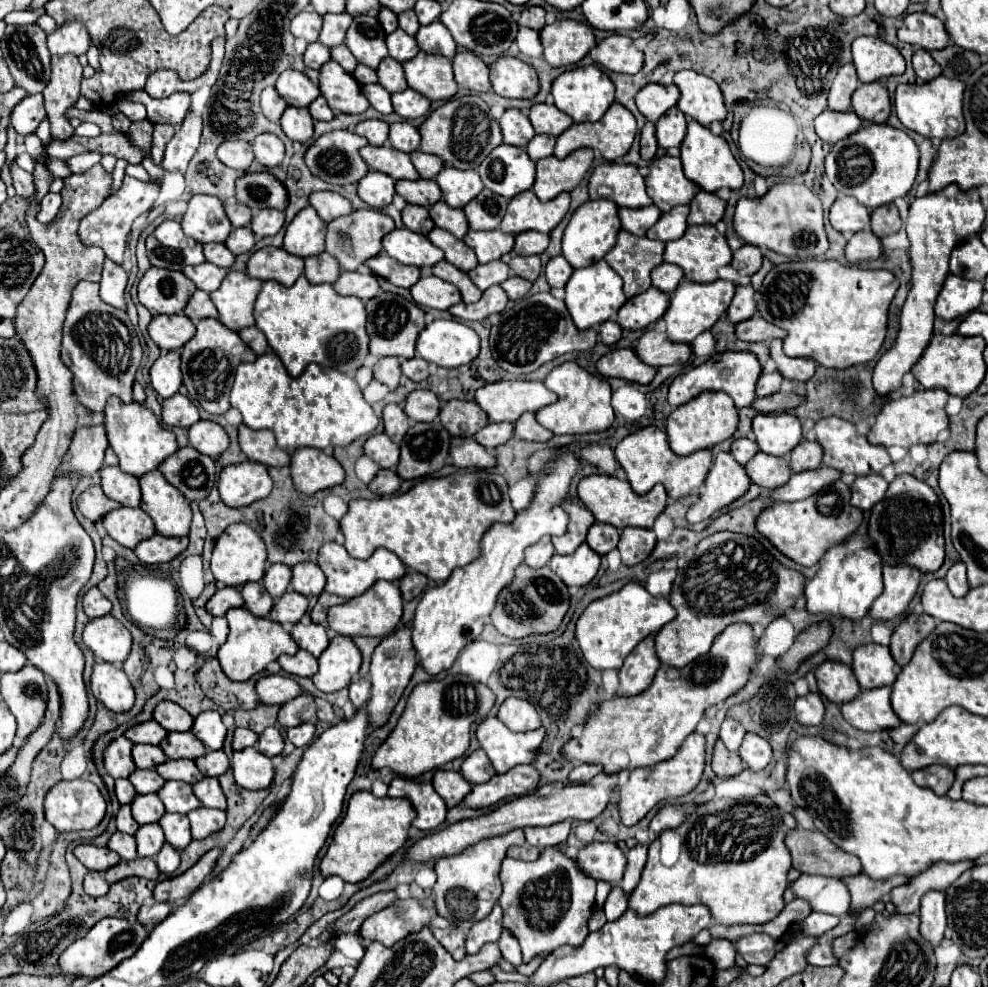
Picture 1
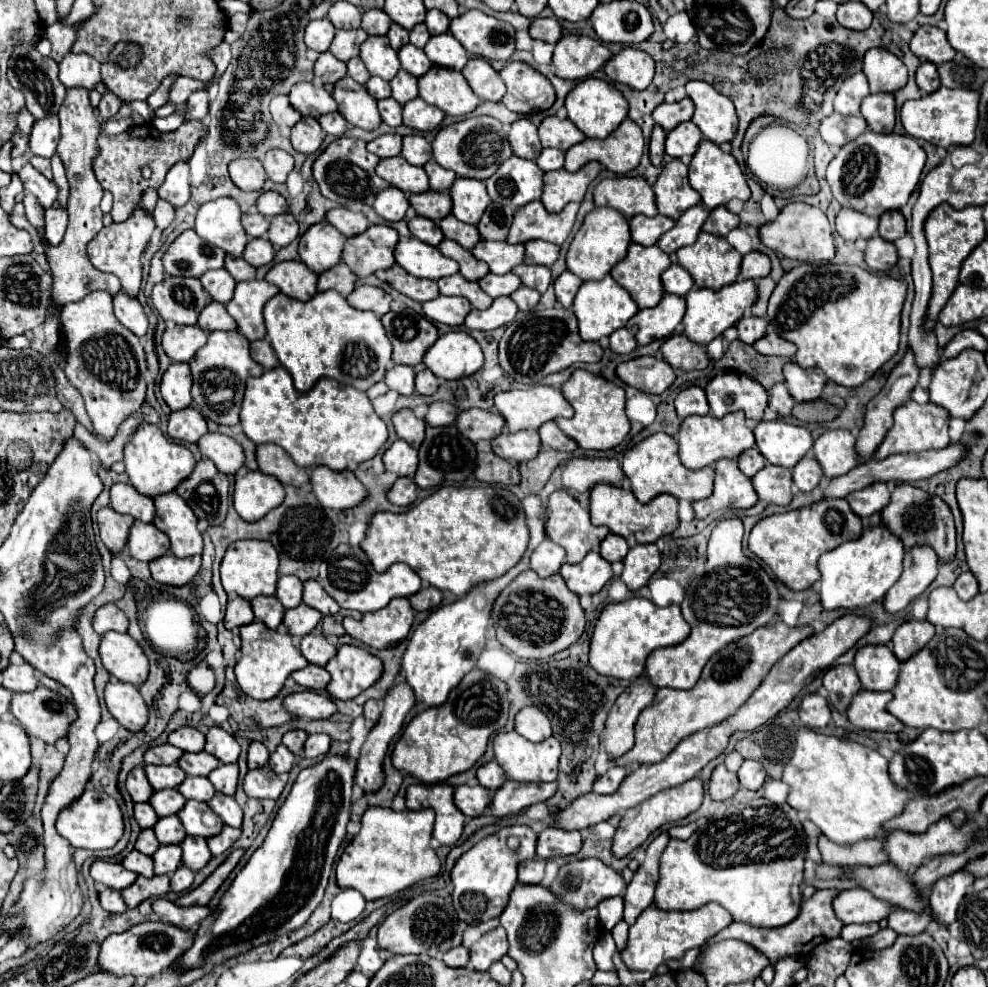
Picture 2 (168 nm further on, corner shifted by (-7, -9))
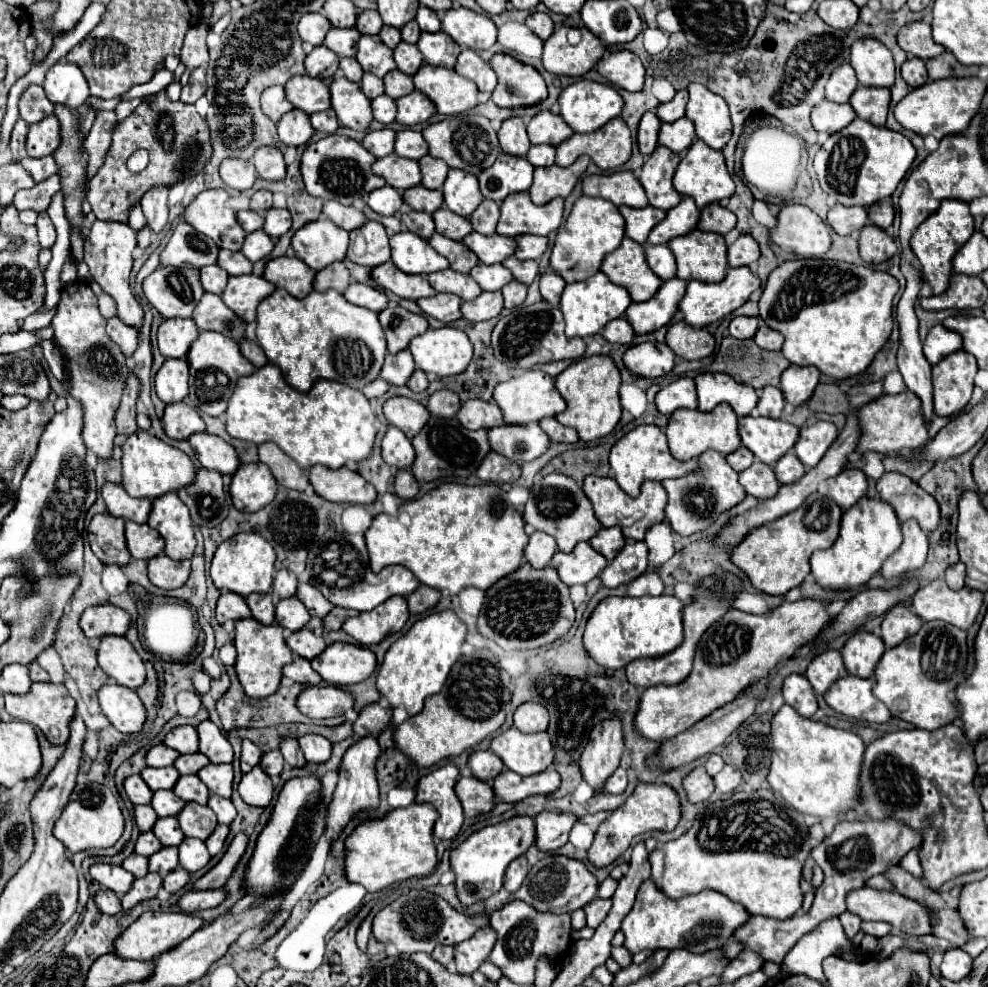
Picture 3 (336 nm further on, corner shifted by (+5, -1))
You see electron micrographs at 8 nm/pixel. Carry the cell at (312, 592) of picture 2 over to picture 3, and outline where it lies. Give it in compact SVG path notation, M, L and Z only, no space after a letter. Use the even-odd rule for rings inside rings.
M300 583L296 597L306 605L306 609L310 611L312 617L324 619L334 607L330 601L326 601L324 595L318 595L318 591L314 591L314 587L310 587L310 583Z

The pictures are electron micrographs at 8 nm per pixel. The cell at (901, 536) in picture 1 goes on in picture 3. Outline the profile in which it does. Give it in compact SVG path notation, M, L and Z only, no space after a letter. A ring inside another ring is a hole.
M884 473L876 489L880 499L894 507L900 521L916 519L924 531L932 531L938 525L940 511L936 499L930 499L910 477L902 473Z

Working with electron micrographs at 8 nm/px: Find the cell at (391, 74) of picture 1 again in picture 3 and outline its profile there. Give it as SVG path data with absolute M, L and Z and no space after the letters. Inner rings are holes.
M394 69L390 71L386 77L384 77L384 87L386 87L386 95L392 97L392 99L400 99L408 93L414 91L414 83L412 83L412 77L408 77L406 73Z

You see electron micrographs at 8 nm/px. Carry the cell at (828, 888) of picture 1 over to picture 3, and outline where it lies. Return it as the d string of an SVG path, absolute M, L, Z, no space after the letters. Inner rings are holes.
M862 887L858 891L852 891L846 903L848 911L860 915L864 921L886 921L894 929L908 935L932 933L928 909L896 891L878 891L872 887Z

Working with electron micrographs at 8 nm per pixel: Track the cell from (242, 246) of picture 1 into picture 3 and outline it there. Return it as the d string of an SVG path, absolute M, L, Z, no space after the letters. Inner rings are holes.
M258 229L258 231L250 233L250 235L246 235L242 253L244 253L252 263L256 263L256 261L268 257L268 255L272 253L272 249L274 249L274 241L272 241L262 229Z

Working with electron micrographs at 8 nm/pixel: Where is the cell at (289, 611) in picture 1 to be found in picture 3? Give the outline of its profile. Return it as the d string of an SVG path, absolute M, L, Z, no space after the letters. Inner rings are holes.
M288 597L288 599L280 599L280 603L276 605L276 623L290 629L290 631L300 631L302 627L306 627L306 623L310 621L310 613L306 611L306 607L302 607L298 597Z

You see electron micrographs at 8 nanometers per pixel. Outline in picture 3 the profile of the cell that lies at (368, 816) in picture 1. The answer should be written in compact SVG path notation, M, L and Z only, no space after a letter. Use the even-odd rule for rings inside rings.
M414 803L406 809L392 809L384 819L370 819L356 827L346 839L346 877L350 883L360 883L366 891L376 893L392 883L412 877L426 877L434 871L436 845L434 823L438 811L426 803Z

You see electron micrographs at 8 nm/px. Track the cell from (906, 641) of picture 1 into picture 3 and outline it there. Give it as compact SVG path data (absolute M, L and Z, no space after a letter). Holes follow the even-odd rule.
M896 605L884 615L882 641L886 647L896 647L906 637L918 633L920 625L922 625L922 619L916 613L912 613L906 605Z

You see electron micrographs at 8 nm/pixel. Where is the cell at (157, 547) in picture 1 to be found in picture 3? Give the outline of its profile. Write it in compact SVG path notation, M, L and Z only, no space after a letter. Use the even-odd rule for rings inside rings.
M158 555L148 561L148 577L160 589L178 589L190 575L190 561L174 561L166 555Z

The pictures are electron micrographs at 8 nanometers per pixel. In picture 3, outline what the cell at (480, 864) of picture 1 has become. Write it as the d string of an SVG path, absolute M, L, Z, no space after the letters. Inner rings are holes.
M512 817L508 821L472 833L464 843L460 843L450 853L450 865L452 871L456 873L458 899L464 905L472 905L498 893L502 889L504 871L510 865L510 861L524 855L534 841L536 841L536 823L532 817Z

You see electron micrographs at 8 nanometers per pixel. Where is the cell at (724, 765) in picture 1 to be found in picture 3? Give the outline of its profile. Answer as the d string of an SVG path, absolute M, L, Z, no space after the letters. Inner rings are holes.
M696 767L682 781L682 787L684 787L690 803L704 803L714 793L714 779L710 775L706 775L704 771L706 771L704 767Z

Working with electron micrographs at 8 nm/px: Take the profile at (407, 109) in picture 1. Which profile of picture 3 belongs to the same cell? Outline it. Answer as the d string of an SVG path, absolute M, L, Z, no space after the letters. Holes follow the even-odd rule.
M418 89L412 91L410 95L398 99L396 105L398 105L396 121L398 121L400 125L406 125L406 127L424 123L424 121L428 121L428 119L436 113L434 103L432 103L424 93L420 93Z

